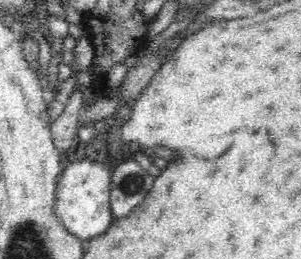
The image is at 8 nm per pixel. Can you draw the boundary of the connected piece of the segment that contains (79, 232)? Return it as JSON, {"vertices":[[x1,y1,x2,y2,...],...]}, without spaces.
{"vertices":[[80,159,74,163,65,162,63,172,59,178,56,190,56,216,61,220,61,225,80,240,90,240,104,234,110,224,116,219,111,210,111,176,110,170,104,163]]}

